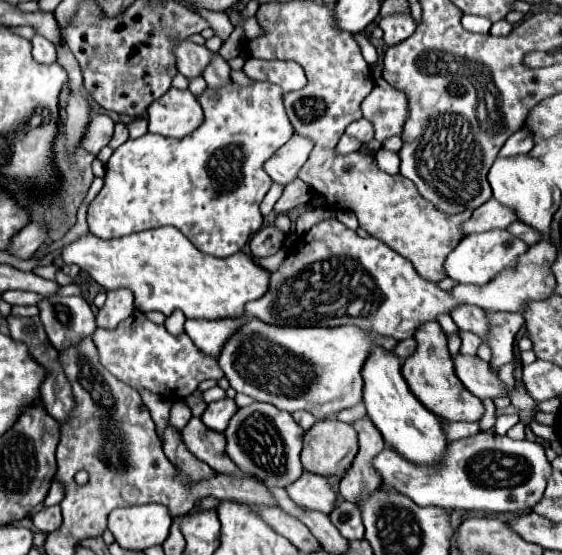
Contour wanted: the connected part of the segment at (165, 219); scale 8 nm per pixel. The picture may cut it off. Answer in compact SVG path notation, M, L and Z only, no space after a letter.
M259 80L249 86L229 82L225 88L207 86L207 90L197 96L197 102L203 108L205 120L193 134L179 140L145 134L137 140L127 140L113 152L105 166L105 184L87 210L91 234L97 238L121 238L169 224L179 228L203 254L225 258L239 252L261 228L263 216L259 204L273 184L263 164L293 136L293 126L283 108L281 88Z

